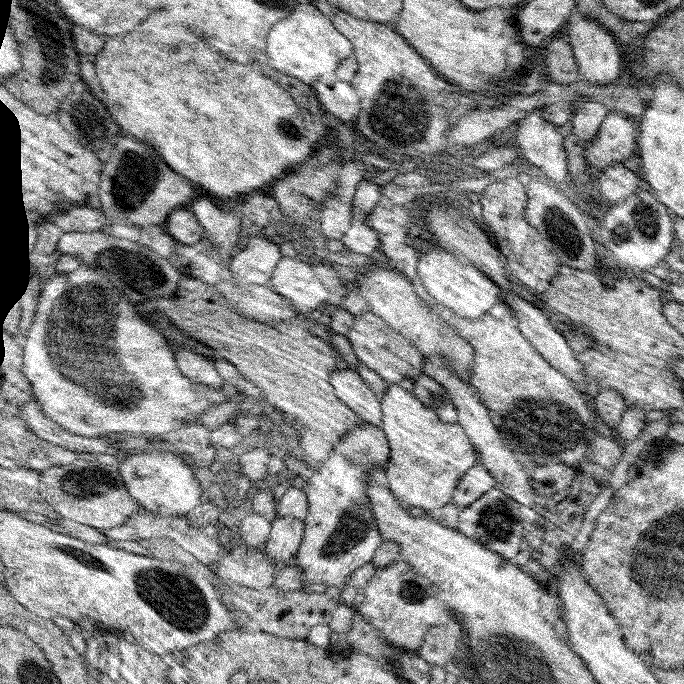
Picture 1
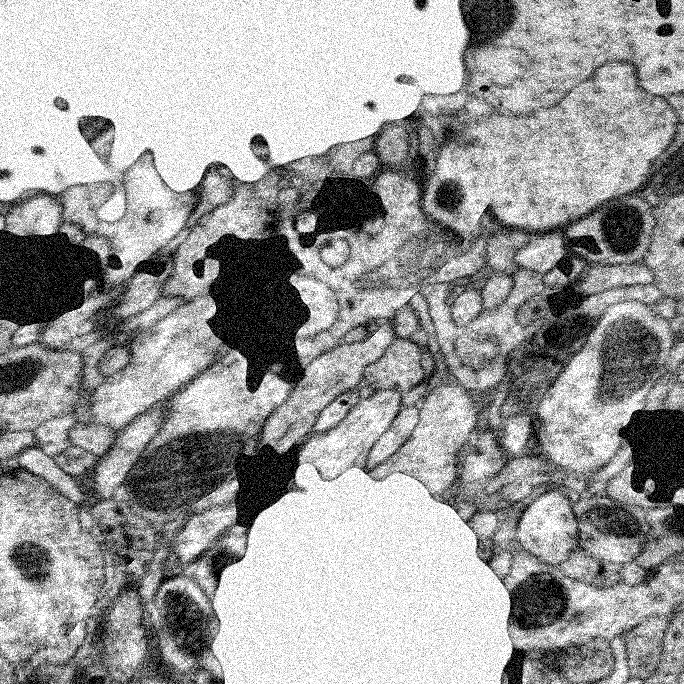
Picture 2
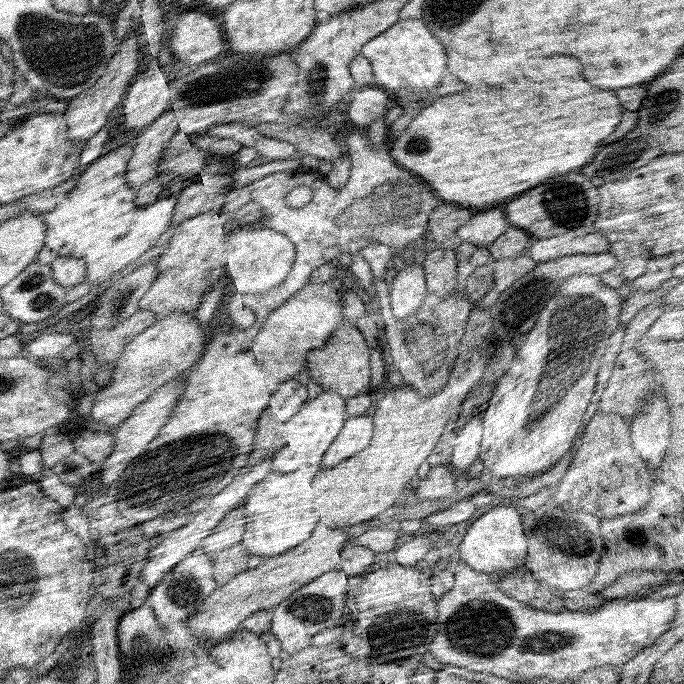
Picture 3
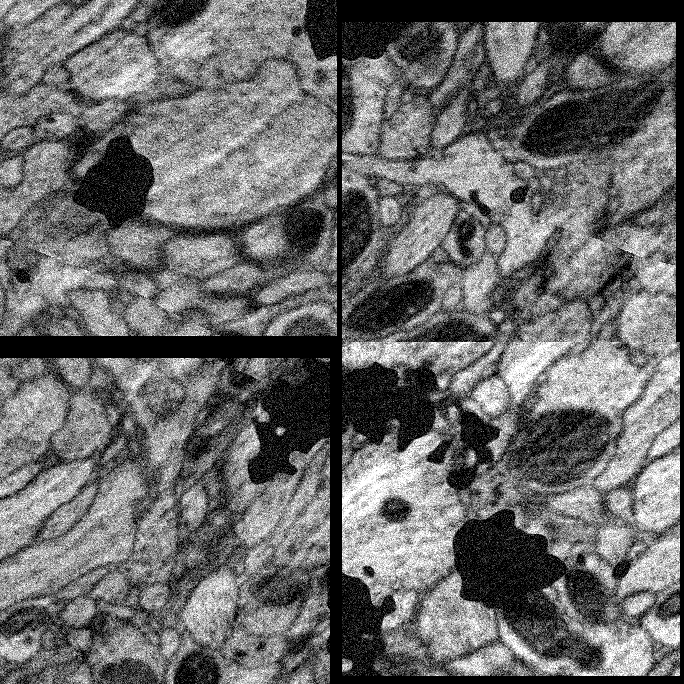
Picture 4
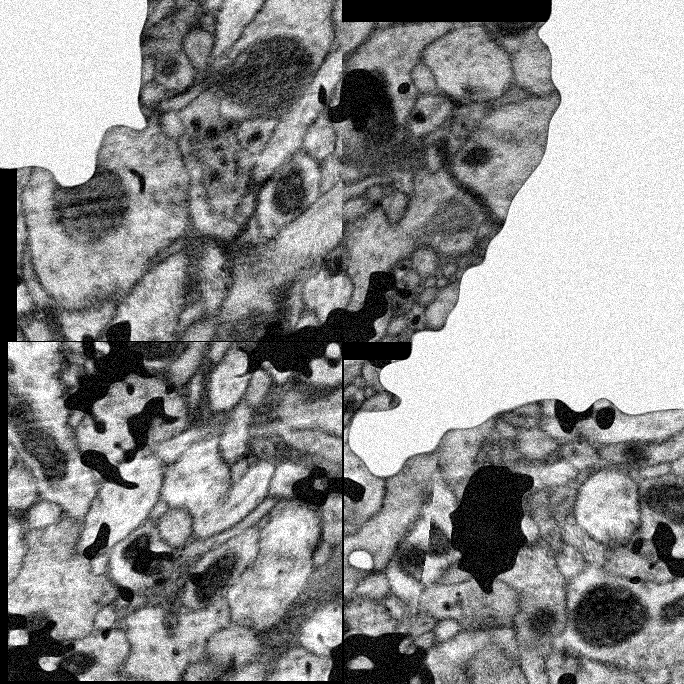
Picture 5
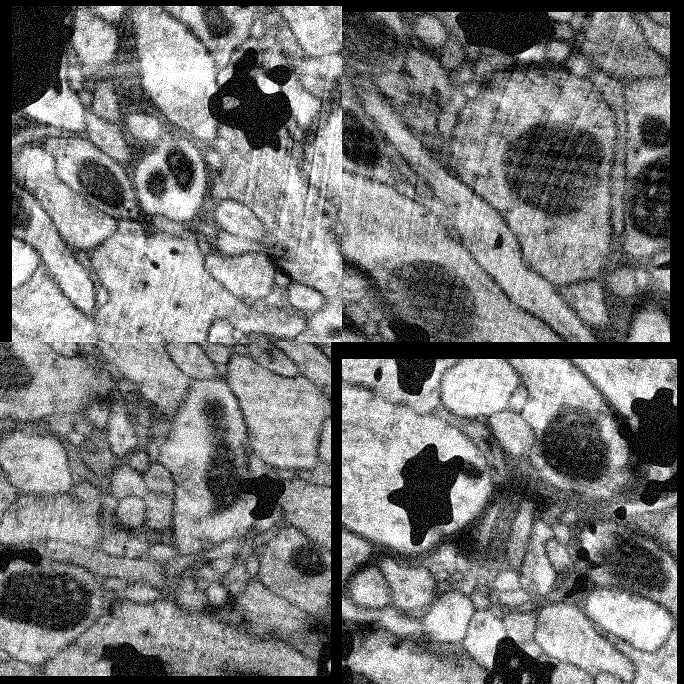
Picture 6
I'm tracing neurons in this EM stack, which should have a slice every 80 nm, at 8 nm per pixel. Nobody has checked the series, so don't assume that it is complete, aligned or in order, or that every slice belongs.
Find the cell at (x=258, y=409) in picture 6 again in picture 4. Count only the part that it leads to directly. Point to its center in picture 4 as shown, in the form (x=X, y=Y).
(x=8, y=527)

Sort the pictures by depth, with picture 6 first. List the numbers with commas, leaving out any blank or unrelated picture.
6, 1, 5, 3, 2, 4

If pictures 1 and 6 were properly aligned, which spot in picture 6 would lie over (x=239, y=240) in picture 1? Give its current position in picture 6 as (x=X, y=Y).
(x=430, y=591)

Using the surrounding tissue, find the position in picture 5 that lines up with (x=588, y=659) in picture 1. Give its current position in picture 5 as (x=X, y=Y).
(x=179, y=314)

